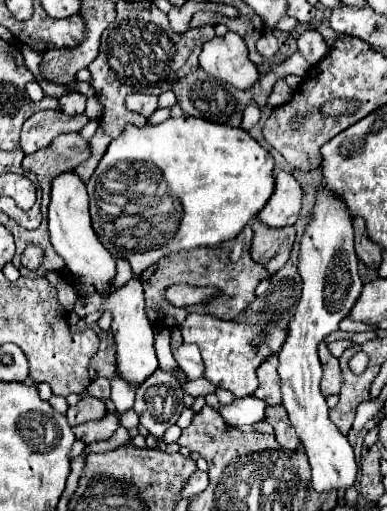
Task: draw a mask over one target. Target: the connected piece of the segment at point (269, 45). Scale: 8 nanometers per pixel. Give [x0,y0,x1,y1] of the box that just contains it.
[257,33,279,57]

